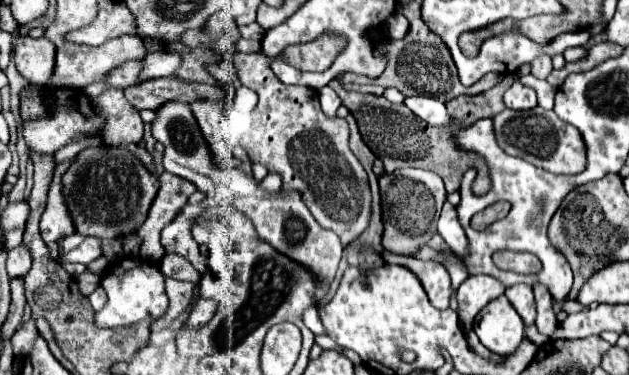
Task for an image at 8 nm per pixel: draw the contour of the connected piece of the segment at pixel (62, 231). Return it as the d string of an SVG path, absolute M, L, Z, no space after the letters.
M64 161L56 167L54 179L48 191L48 207L40 219L40 235L44 243L52 243L52 241L58 241L62 235L74 233L74 225L66 211L64 197L62 197L62 185L60 185L60 175L68 169L68 165L70 161Z

